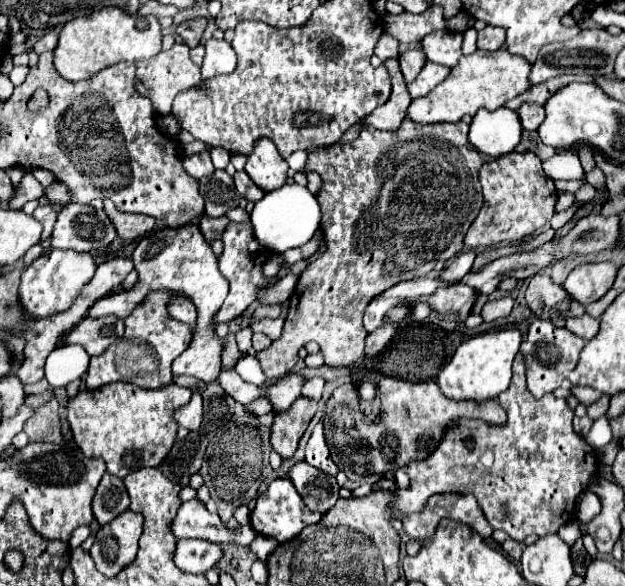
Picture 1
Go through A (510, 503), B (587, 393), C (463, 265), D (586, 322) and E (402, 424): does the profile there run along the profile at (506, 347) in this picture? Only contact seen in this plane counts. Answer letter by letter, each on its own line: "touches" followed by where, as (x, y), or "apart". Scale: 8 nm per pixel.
A: touches (511, 375)
B: apart
C: apart
D: apart
E: touches (460, 399)

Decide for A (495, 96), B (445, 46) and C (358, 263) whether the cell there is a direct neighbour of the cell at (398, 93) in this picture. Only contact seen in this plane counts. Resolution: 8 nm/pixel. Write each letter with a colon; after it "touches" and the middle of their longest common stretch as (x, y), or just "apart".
A: touches (408, 106)
B: apart
C: touches (384, 129)

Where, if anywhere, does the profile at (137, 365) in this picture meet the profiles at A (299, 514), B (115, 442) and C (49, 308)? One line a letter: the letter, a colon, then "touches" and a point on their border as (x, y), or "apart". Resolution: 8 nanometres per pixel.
A: apart
B: touches (127, 381)
C: apart

